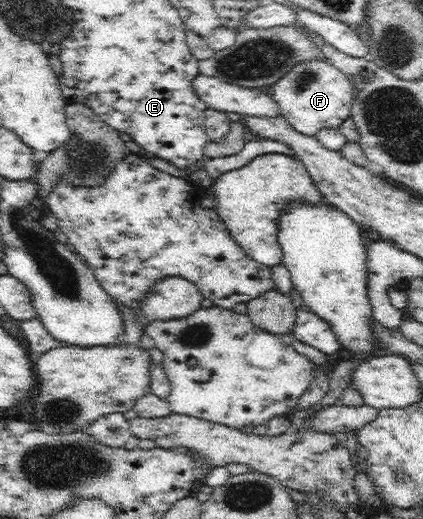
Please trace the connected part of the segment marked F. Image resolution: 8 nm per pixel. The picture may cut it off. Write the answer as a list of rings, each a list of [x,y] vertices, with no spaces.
[[[327,60],[302,62],[289,69],[269,88],[269,95],[279,106],[279,113],[299,133],[315,136],[323,128],[339,128],[351,117],[354,87],[351,80]]]

